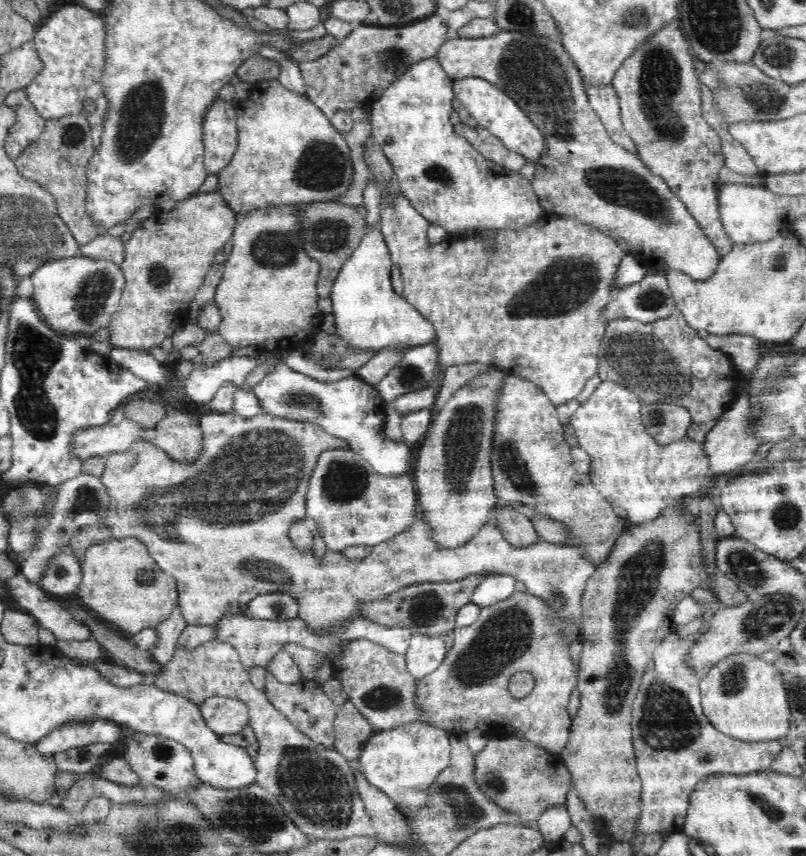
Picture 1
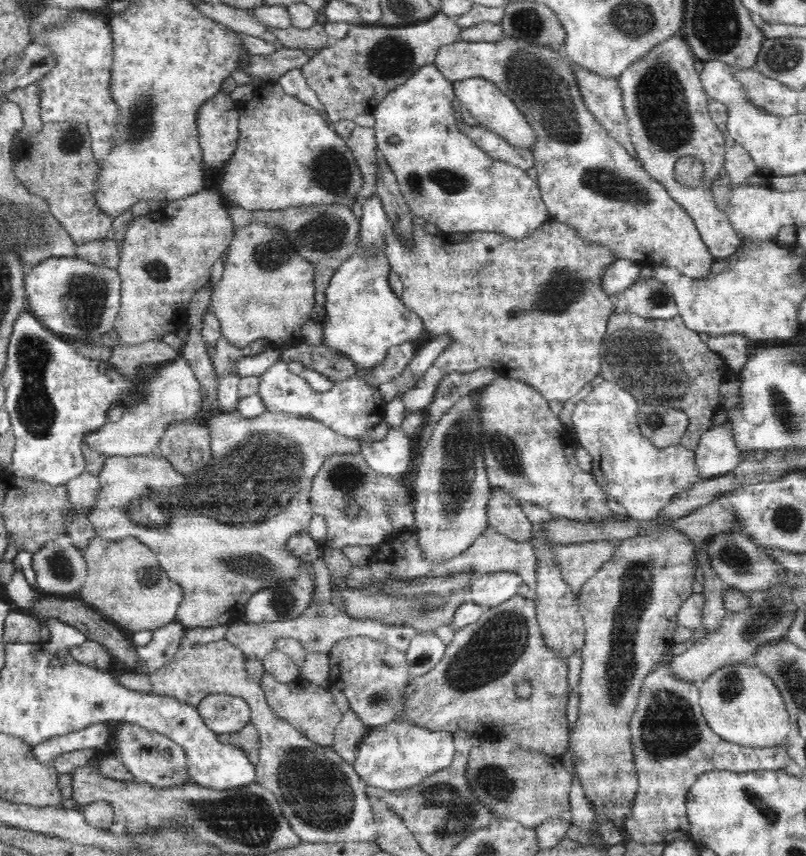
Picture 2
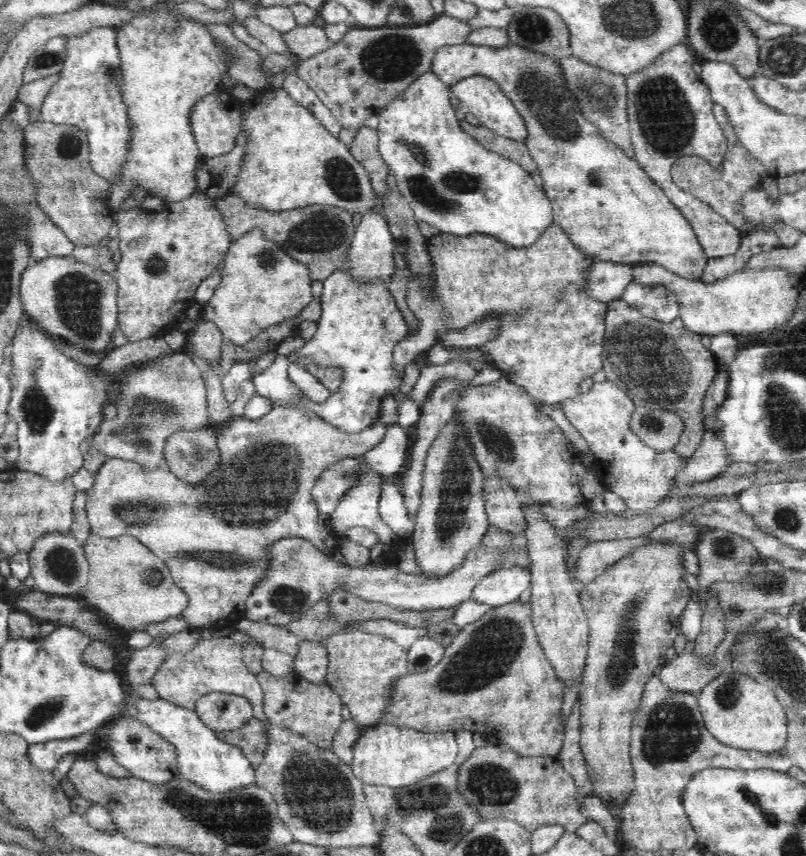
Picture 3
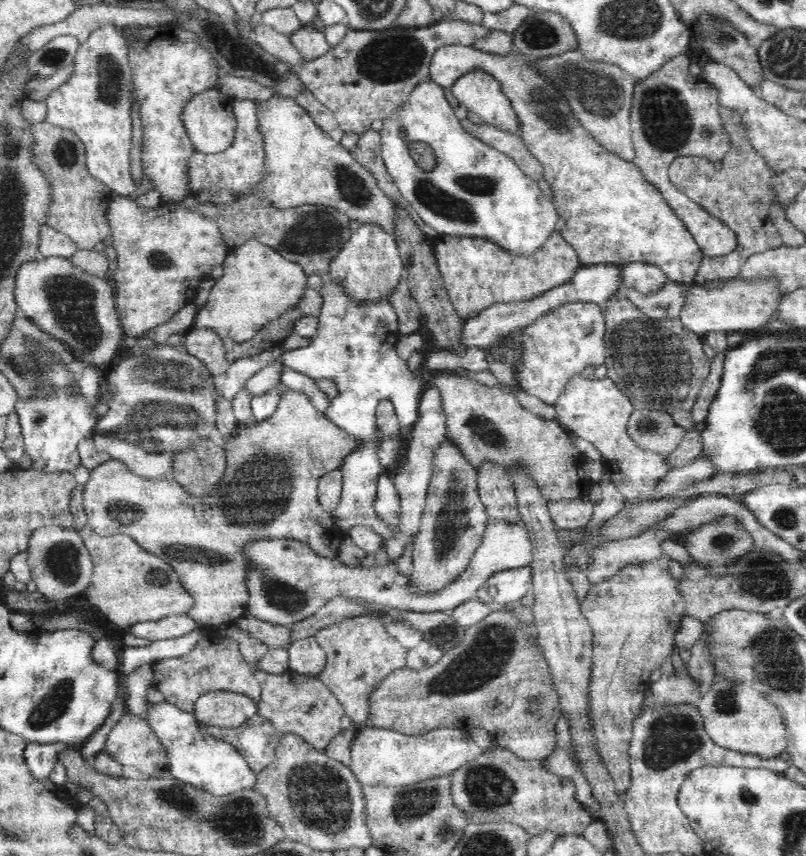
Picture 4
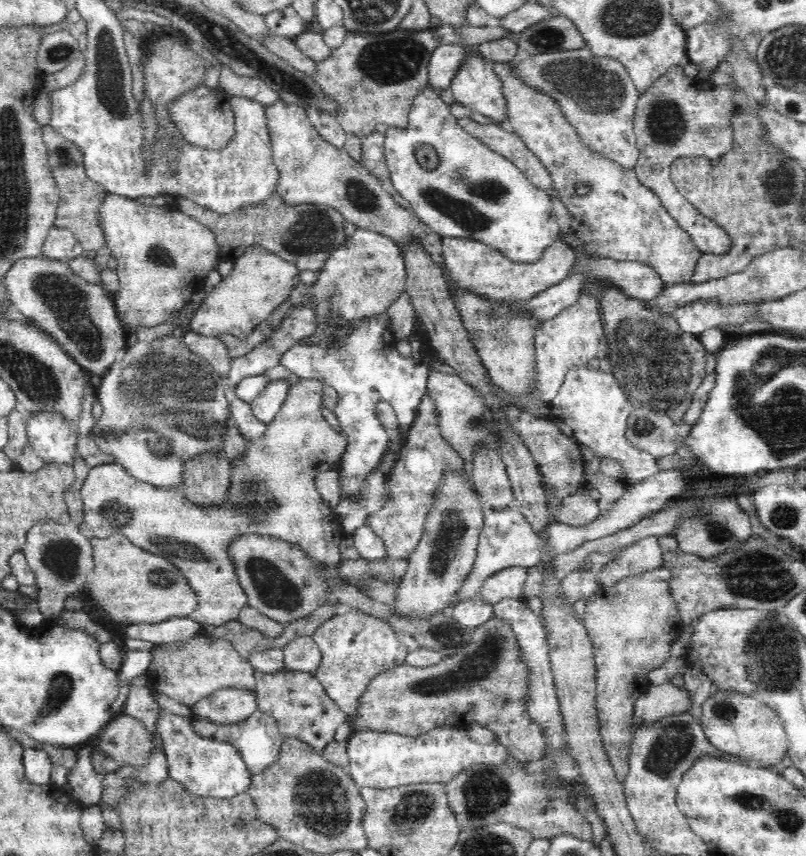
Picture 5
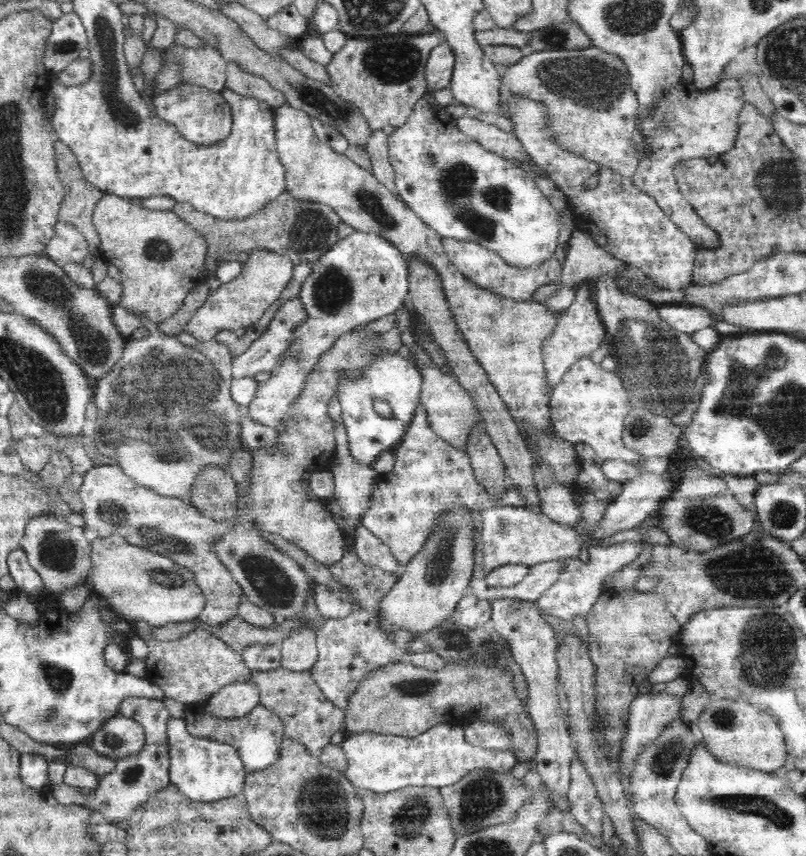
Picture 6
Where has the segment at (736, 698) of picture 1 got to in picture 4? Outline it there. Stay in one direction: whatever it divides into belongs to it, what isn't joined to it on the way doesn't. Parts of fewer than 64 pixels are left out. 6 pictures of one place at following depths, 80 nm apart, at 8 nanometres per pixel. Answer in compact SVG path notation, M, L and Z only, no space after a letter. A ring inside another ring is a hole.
M723 678L710 686L698 709L705 731L716 745L724 749L760 758L776 758L786 750L787 730L781 710L754 688Z

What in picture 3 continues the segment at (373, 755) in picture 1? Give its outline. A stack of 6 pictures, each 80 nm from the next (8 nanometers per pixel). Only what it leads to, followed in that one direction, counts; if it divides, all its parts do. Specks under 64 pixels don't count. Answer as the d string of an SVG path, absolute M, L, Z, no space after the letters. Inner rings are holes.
M376 724L363 729L354 746L350 765L356 778L363 783L397 789L413 785L431 774L450 768L456 762L458 753L460 750L454 731L434 733L393 724Z

